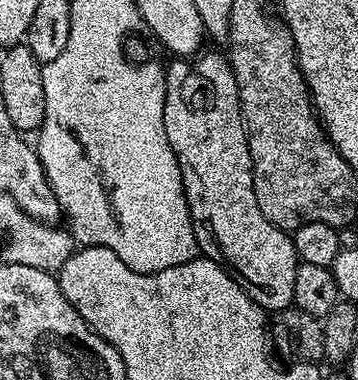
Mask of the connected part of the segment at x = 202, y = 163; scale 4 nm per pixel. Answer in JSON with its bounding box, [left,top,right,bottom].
[163,50,299,312]

